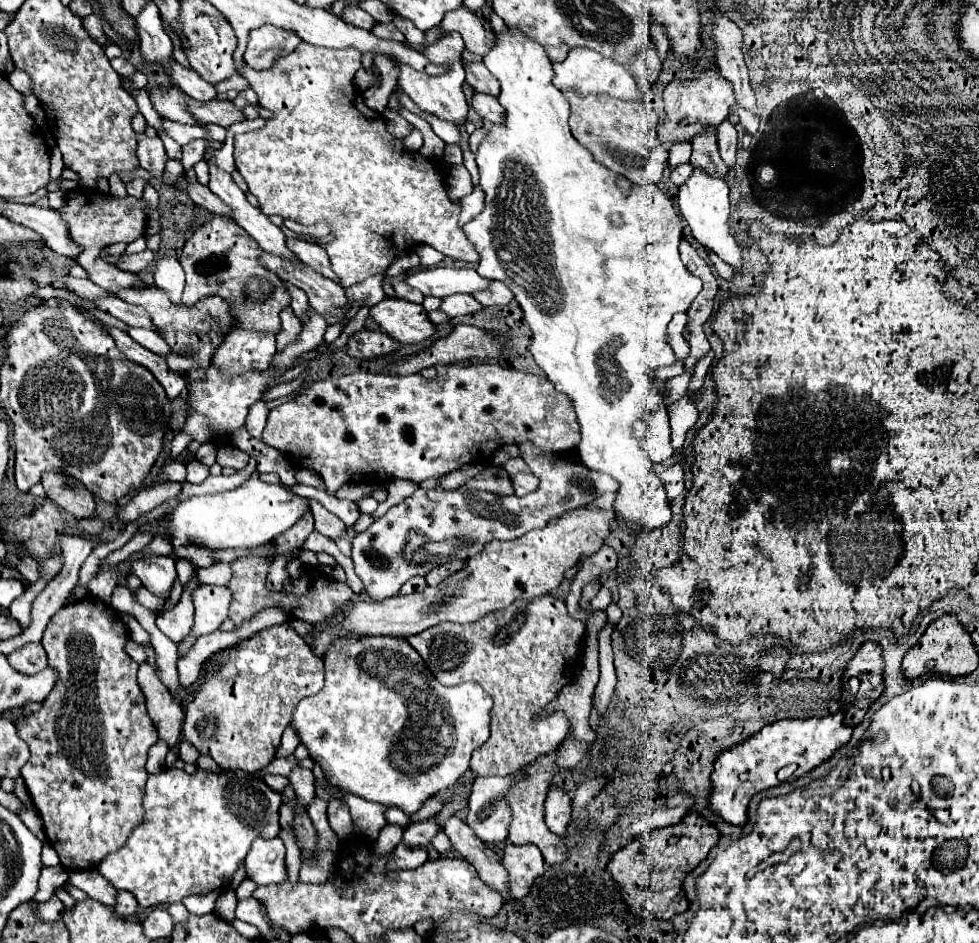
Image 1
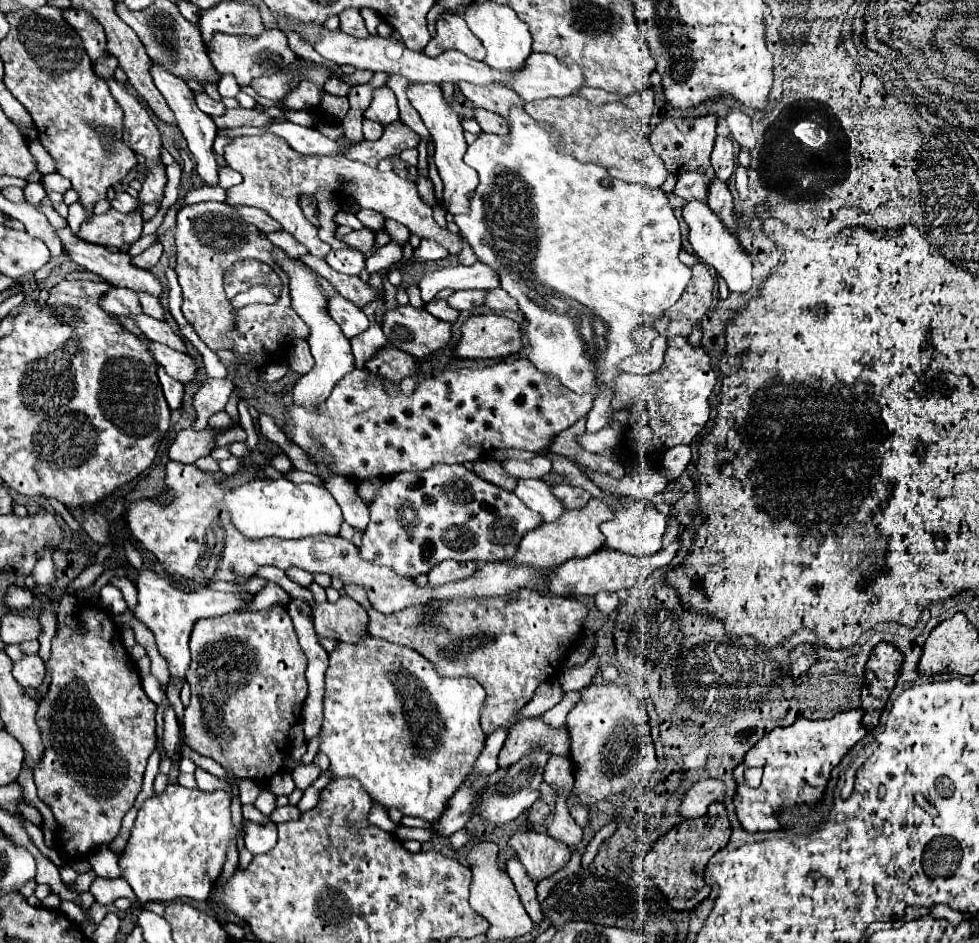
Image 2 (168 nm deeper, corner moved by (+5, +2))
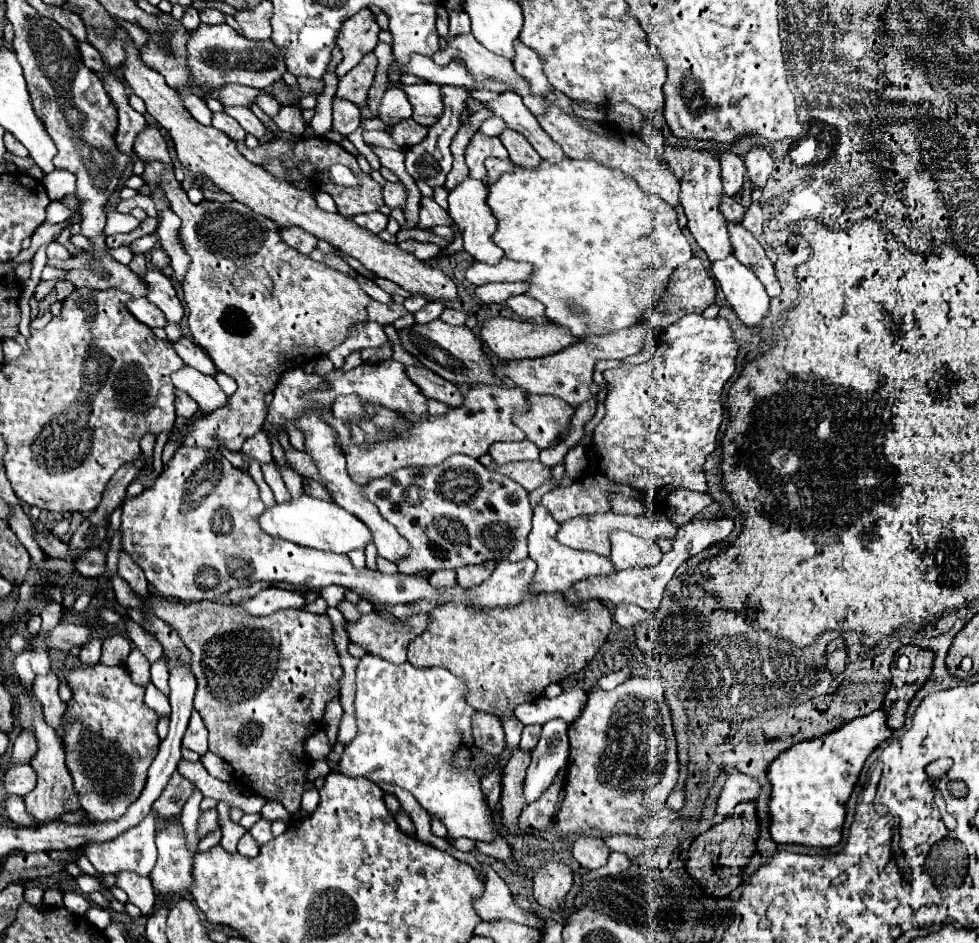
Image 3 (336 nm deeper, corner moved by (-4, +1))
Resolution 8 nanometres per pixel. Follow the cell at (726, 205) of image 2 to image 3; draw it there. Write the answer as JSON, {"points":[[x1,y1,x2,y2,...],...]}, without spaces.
{"points":[[726,222,728,226,728,234,730,234,730,242,734,248,734,256,748,266,766,286,768,296,778,296,780,290,780,282,774,276,774,268,764,252,764,248,760,246,760,242,754,238,752,232,748,232,742,222]]}

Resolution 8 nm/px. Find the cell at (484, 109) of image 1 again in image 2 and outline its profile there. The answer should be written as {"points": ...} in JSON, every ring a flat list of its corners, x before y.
{"points":[[475,109,475,119,481,125,483,133,493,133,493,135,507,135,509,133,507,119,499,117,497,113,487,113,485,109]]}

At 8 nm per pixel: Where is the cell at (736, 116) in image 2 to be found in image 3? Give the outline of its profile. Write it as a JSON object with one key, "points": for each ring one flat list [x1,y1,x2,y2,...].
{"points":[[752,146,748,156,744,158,744,162,748,168,748,178,752,180,752,186,764,186,772,168,774,168,774,160,766,152,766,148,764,146]]}

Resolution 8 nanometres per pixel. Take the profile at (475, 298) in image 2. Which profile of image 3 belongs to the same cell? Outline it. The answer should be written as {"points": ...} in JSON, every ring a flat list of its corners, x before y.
{"points":[[512,282,512,284,484,284,484,286,478,286,476,288,476,296,484,302,484,304,502,304,506,302,510,296,518,296,518,294,524,294,526,286,524,282]]}

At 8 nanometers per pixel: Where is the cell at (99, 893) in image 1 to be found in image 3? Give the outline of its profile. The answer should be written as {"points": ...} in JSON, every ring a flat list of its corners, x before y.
{"points":[[80,874,75,880,78,882,78,886,80,886,80,890,82,890,84,894,90,894,90,892,94,892,94,890,100,890,100,892,106,890,106,886,104,886,100,880,96,880,96,878,88,876,88,874]]}

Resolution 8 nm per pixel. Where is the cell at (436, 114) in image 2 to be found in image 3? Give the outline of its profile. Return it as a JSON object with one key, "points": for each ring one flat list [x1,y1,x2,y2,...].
{"points":[[466,176,462,182,456,184,456,188,450,192,448,196,448,214,450,218,458,224,458,228,462,230,462,236,464,236,464,250,478,262,486,262,486,264,496,264,500,262,500,258,504,256,504,252,492,242,492,234,496,232,496,218,492,216,492,212,488,210,488,204,486,204,486,194,488,194,488,188,482,180,476,180,476,178,470,178]]}

